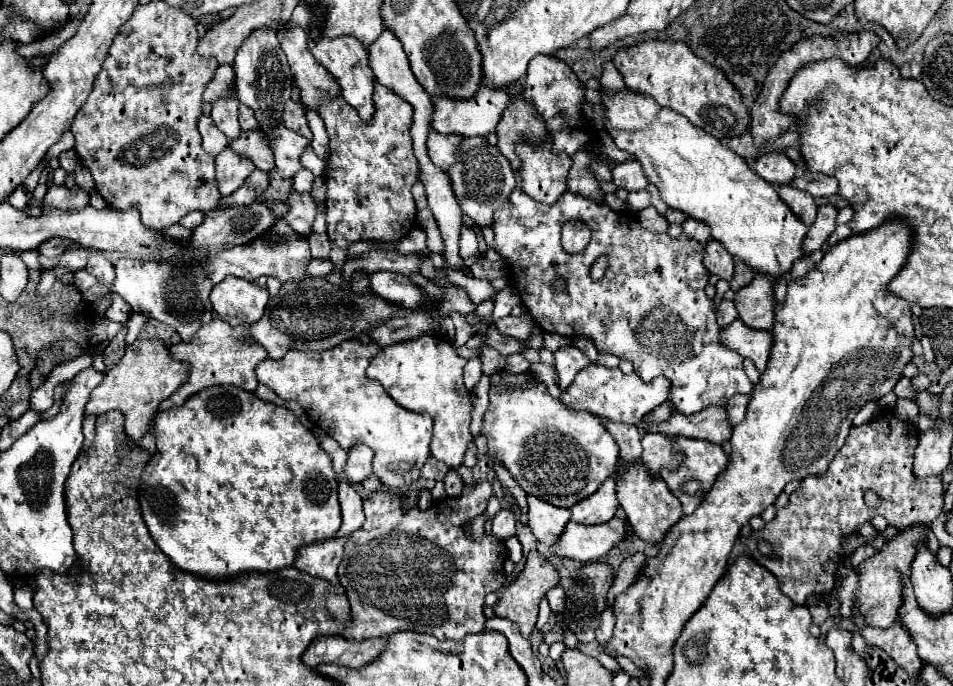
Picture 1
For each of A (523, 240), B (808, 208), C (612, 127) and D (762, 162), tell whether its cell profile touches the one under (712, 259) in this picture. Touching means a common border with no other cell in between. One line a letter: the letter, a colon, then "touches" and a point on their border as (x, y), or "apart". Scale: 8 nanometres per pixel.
A: touches (703, 263)
B: apart
C: touches (724, 247)
D: apart

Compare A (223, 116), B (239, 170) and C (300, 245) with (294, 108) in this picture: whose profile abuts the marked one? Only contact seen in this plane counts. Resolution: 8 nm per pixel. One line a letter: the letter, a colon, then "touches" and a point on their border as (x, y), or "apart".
A: apart
B: apart
C: apart

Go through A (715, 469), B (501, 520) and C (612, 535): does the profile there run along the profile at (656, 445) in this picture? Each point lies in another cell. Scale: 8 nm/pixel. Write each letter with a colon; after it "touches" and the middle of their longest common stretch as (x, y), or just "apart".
A: touches (680, 462)
B: apart
C: apart

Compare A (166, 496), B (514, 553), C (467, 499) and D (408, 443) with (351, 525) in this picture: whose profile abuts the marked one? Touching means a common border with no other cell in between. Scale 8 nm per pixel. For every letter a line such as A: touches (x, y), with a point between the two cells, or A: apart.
A: touches (340, 510)
B: apart
C: touches (364, 519)
D: apart

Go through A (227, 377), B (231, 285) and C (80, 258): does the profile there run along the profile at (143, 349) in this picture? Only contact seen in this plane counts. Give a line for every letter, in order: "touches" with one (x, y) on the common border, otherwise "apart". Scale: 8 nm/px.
A: touches (185, 379)
B: apart
C: apart

